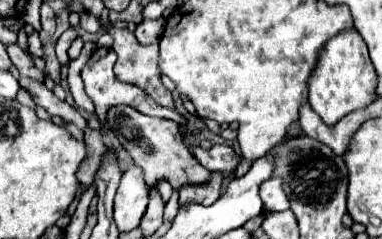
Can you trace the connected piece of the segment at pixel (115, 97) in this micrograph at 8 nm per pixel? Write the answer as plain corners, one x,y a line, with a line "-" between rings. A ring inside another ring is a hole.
99,47
99,49
93,51
89,63
87,63
87,65
83,67
83,71
81,71
81,77
83,77
83,83
85,83
85,93
87,93
87,95
93,99
93,103
95,103
95,113
97,113
97,117
99,117
99,121
101,121
101,127
109,129
109,123
107,123
107,111
109,111
111,107
115,107
115,105
129,105
129,107
137,109
139,113
143,113
143,115
171,119
171,121
175,121
177,125
183,125
183,131
187,133
187,119
185,119
181,113
157,105
157,103
155,103
143,89
119,81
119,79
115,77
115,73
113,73
113,65
115,65
115,61
117,61
117,53
115,53
111,47

